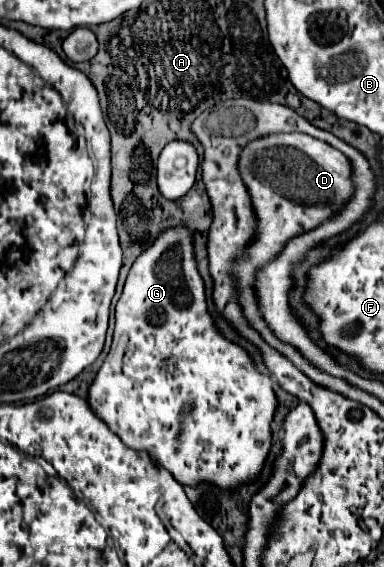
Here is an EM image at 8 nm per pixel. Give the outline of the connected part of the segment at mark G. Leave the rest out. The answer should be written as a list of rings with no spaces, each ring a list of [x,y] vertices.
[[[181,226],[171,228],[171,230],[161,232],[161,236],[155,240],[155,244],[135,260],[135,264],[133,264],[133,268],[127,276],[123,294],[117,302],[117,324],[115,324],[111,352],[107,354],[105,364],[101,366],[95,382],[89,388],[89,404],[103,420],[107,420],[107,426],[123,440],[125,446],[137,448],[137,450],[147,450],[155,458],[155,462],[159,462],[165,470],[169,470],[175,476],[177,482],[199,484],[199,482],[207,480],[211,484],[217,484],[223,490],[233,490],[241,482],[251,482],[263,468],[263,462],[265,462],[269,448],[271,448],[271,440],[269,440],[271,438],[271,420],[273,420],[273,414],[275,414],[275,408],[277,408],[277,398],[275,398],[275,392],[271,388],[271,380],[255,368],[249,354],[241,346],[225,340],[215,330],[213,320],[207,312],[205,286],[203,286],[203,280],[201,280],[197,266],[195,266],[191,242],[193,242],[193,236],[187,228],[181,228]]]

